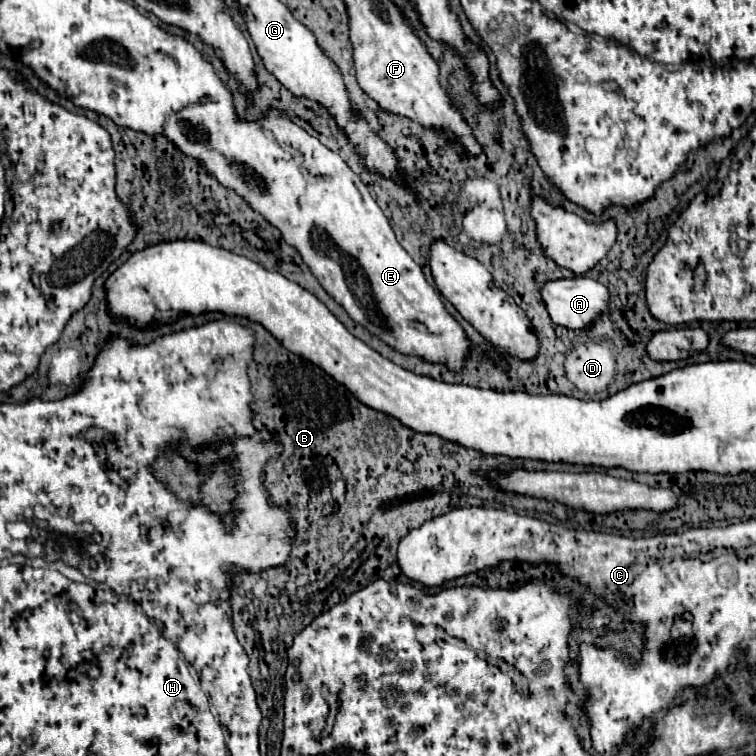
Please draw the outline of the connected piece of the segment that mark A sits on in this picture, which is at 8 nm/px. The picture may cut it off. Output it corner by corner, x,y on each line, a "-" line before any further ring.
572,277
572,279
558,279
548,281
542,289
542,299
548,307
548,313
556,325
568,329
590,329
594,321
608,311
608,297
610,291
600,281
588,277

